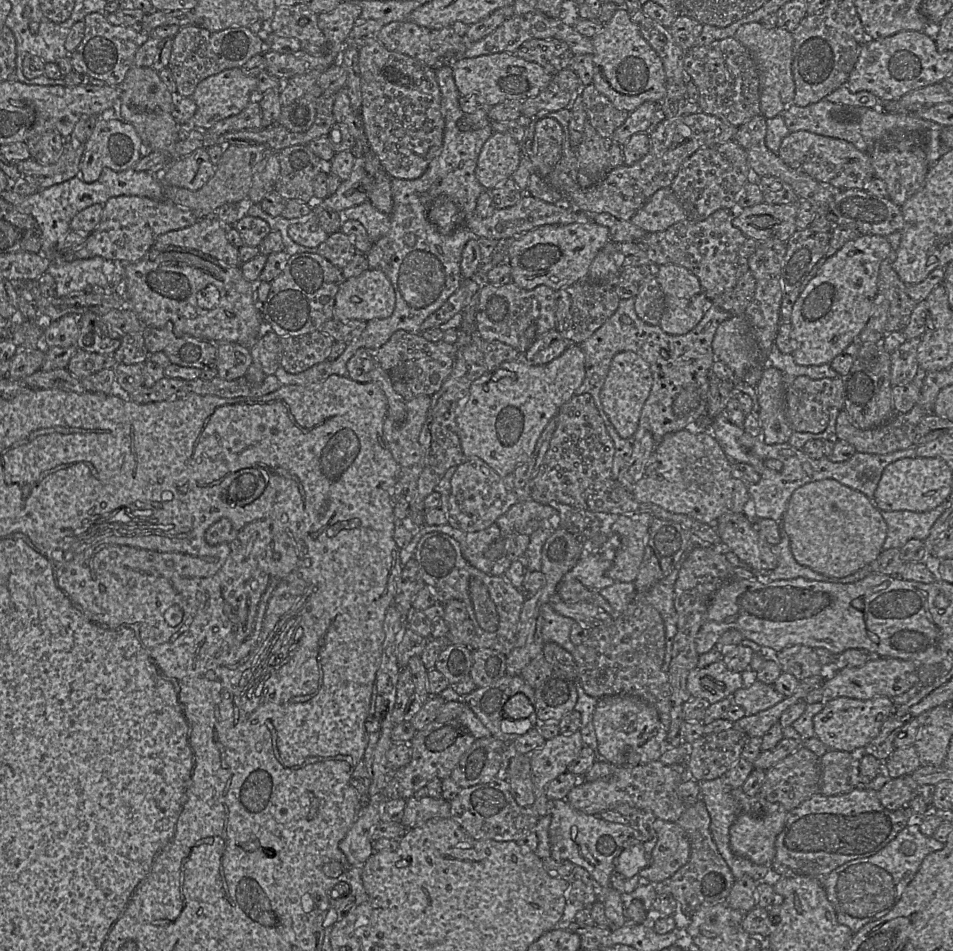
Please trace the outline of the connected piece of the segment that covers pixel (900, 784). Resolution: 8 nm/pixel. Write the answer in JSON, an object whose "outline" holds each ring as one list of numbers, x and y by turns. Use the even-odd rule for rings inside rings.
{"outline":[[910,775,887,781,878,790,881,804,888,810,897,810,909,807,909,802,917,795,919,785]]}

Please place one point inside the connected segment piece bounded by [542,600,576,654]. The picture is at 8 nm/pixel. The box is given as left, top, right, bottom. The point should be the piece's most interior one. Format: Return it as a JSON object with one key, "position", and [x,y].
{"position":[556,628]}

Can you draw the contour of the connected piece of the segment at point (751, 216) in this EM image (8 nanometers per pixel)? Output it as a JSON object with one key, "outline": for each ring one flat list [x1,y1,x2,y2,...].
{"outline":[[761,203,753,207,738,209,739,215,733,220,733,224,743,234,758,242,780,241,786,243,798,230,796,220,799,212,799,204,768,204]]}

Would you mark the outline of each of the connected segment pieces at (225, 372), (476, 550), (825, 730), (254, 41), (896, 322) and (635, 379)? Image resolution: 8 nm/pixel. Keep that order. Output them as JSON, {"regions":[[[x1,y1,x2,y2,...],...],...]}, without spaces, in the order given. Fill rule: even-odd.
{"regions":[[[240,343,218,344,216,368,221,379,245,378,252,363,250,347]],[[496,522,475,532,466,532,454,528,449,523,429,525,428,527,436,527,437,531,453,537,460,544,462,554,471,566,484,573,491,573,494,562,486,558,486,552,495,541,503,538,501,529]],[[838,697,824,701,824,708,813,717,813,727,816,737,825,744,829,750,860,753,880,733,883,723,894,714,895,708,892,698,875,697,873,699,859,700,849,697]],[[198,25,181,27,173,37,172,51,167,68,177,86,176,97,191,97,199,83,224,70,241,68,250,58,264,54,264,41,248,27,228,28,212,32]],[[895,251,890,254,881,264,878,280,878,294,884,295,889,302,889,312,885,325,886,333,901,331,909,323,912,311,918,302,910,298,906,292,906,284,899,278,894,270,896,260]],[[633,351,618,353,612,360,610,371,601,391,605,412,619,435,633,438,640,422,641,412,648,399,653,384,650,364]]]}

